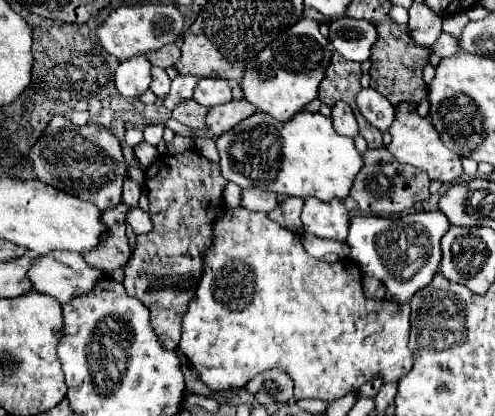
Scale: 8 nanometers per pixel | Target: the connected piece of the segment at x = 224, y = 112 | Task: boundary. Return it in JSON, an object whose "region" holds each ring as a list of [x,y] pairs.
{"region":[[[247,99],[229,101],[229,103],[223,103],[223,105],[217,105],[217,107],[209,109],[207,127],[219,137],[221,133],[233,129],[239,121],[247,119],[255,111],[257,111],[257,107],[253,107],[253,103],[249,103]]]}

